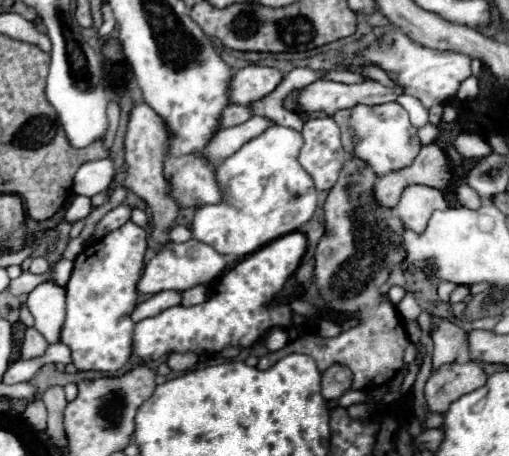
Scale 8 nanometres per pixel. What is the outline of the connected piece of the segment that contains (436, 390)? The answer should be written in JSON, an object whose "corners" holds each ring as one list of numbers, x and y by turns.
{"corners":[[454,362,438,368,436,372,432,372,424,388,430,412,444,414,454,400,462,398,468,392,474,392,476,388,482,388,486,380,488,376,476,362]]}

